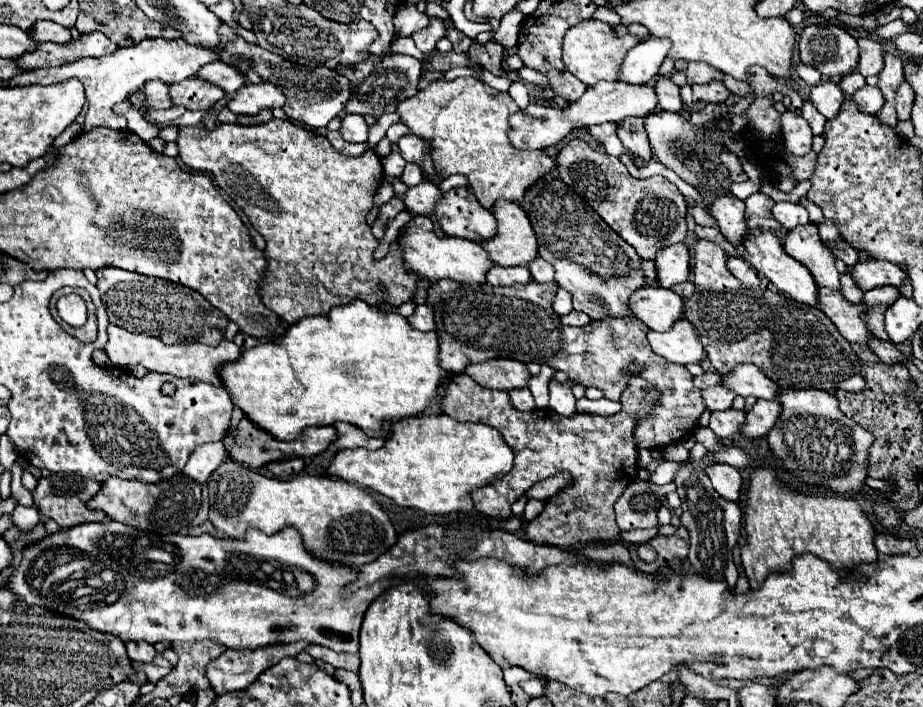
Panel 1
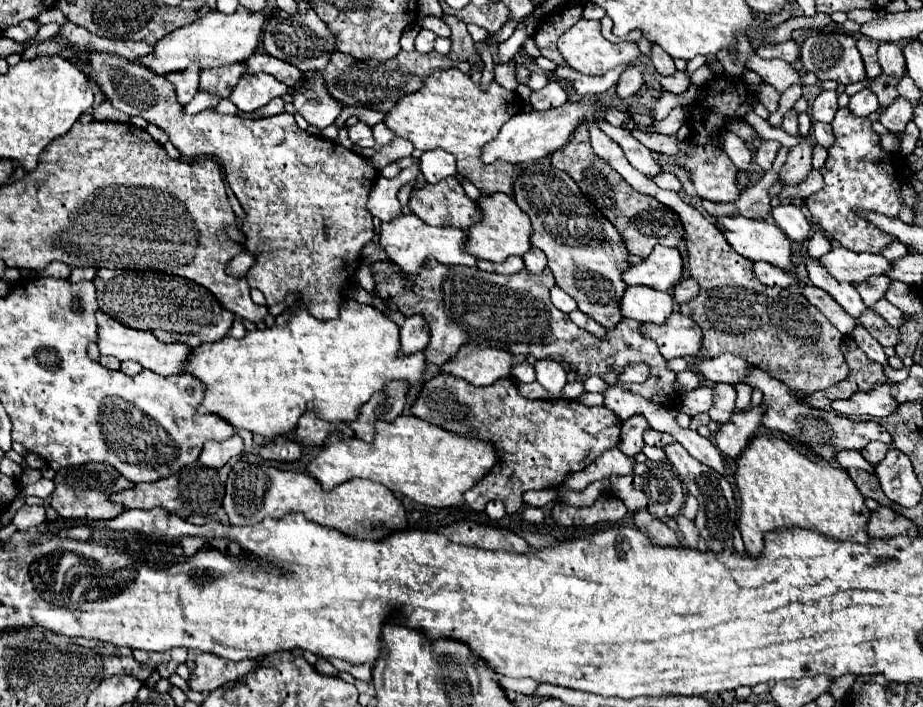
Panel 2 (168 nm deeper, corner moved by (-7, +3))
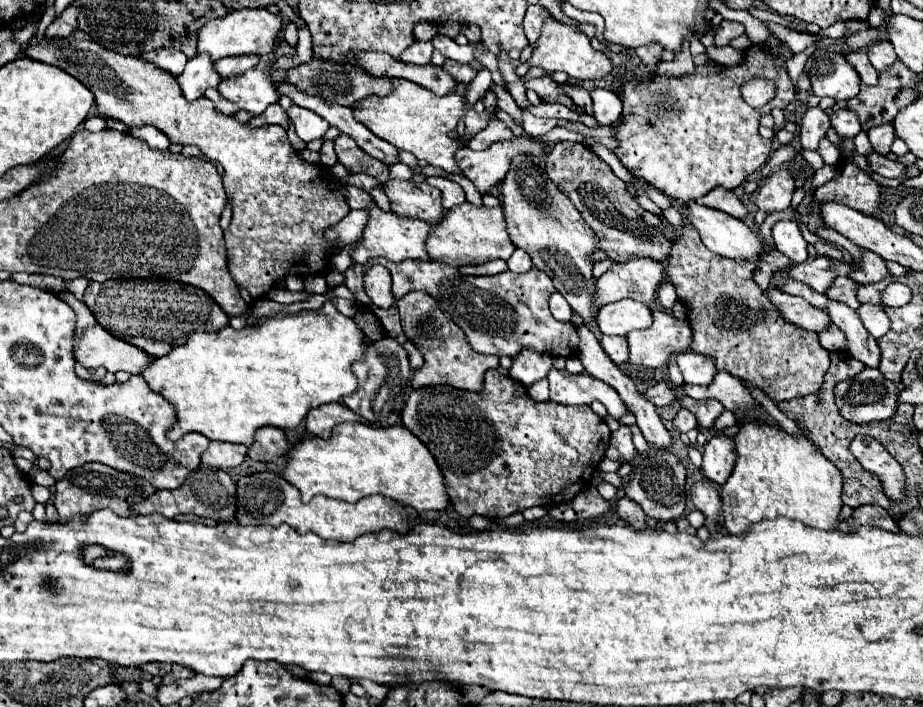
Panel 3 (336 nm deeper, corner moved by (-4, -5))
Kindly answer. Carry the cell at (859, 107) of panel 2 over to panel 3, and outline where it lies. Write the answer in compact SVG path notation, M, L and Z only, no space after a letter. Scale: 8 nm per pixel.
M847 109L833 111L829 119L831 119L831 127L837 131L837 135L841 139L853 139L861 131L861 125L857 123L857 117Z

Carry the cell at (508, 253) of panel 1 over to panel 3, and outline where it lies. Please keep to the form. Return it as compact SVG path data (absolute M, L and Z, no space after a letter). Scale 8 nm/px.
M463 203L445 211L443 219L431 225L431 231L425 241L425 251L433 261L441 261L451 267L463 267L463 265L487 263L493 259L507 261L509 255L515 251L515 245L507 235L505 215L501 207L487 209L485 205L475 207L471 203Z

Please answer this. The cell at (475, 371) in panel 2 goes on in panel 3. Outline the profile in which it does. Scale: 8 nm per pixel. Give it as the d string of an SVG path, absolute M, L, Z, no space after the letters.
M411 291L397 301L397 307L399 307L399 315L401 315L403 333L423 353L423 359L425 359L423 367L413 373L411 385L415 389L445 383L445 385L453 385L453 387L465 389L465 391L479 391L485 371L499 367L499 357L481 355L471 349L461 327L457 327L453 323L449 313L445 313L429 293Z

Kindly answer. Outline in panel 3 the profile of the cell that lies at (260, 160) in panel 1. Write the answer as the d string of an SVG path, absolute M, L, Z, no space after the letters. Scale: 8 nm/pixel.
M75 29L65 39L41 39L39 43L29 41L21 49L21 53L29 59L55 65L75 79L79 79L89 91L95 95L97 109L103 117L119 119L127 127L141 127L153 125L163 131L171 143L181 145L197 145L203 155L211 161L219 161L223 165L223 185L225 191L231 195L233 219L229 229L225 231L227 255L229 255L229 271L239 287L245 287L253 299L263 297L269 289L273 289L283 277L297 275L319 275L327 271L327 255L329 247L323 237L327 227L341 221L349 207L345 199L341 199L339 191L331 183L331 173L323 167L315 167L297 157L297 151L287 141L285 129L277 125L263 125L263 127L249 127L247 123L239 123L233 115L223 115L215 109L215 105L207 97L199 97L197 101L187 101L183 91L177 83L177 77L159 69L157 65L145 61L143 57L121 55L97 45L89 35L81 29Z

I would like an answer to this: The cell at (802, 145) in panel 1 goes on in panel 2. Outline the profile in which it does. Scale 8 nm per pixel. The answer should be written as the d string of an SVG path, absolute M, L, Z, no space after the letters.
M810 135L802 137L802 141L790 149L788 159L780 171L780 181L788 185L804 181L808 171L812 169L812 149L814 149L814 139Z

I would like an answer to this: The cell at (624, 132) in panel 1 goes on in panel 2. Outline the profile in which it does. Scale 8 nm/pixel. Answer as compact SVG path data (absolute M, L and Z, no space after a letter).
M612 107L612 109L606 109L606 111L604 111L604 119L606 119L608 123L620 127L620 125L624 125L626 121L630 121L632 115L626 113L626 111L620 111L620 109L616 109L616 107Z

